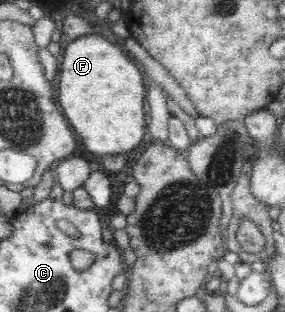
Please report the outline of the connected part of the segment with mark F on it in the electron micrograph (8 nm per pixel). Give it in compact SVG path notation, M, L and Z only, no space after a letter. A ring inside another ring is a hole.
M95 33L87 34L84 36L79 36L75 38L70 44L68 44L63 49L63 55L59 59L62 62L62 66L60 66L60 71L58 71L60 75L60 82L58 82L58 102L62 105L62 110L64 110L64 116L68 118L67 122L70 122L71 129L74 130L74 133L77 137L82 138L83 145L86 147L88 152L92 152L92 154L102 154L104 155L118 155L118 154L128 154L131 150L134 150L142 139L144 138L145 132L144 129L147 127L146 120L144 119L144 100L148 90L148 82L144 82L146 80L143 71L141 68L134 62L131 57L128 56L118 45L109 42L106 38L102 37L102 35L97 35Z

